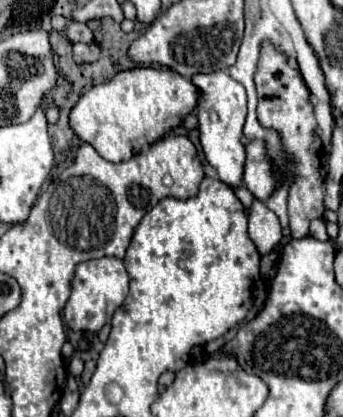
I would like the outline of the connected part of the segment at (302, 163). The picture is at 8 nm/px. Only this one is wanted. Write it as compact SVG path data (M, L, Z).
M269 43L261 49L259 67L255 73L255 85L259 95L259 107L257 117L263 127L277 129L281 133L283 145L287 147L287 153L295 159L295 181L289 191L289 229L291 239L301 239L309 235L309 225L313 219L319 219L323 215L323 177L325 177L325 151L321 139L313 135L313 129L317 125L313 107L309 103L309 89L299 77L299 71L289 63L289 59L281 53L277 53Z

